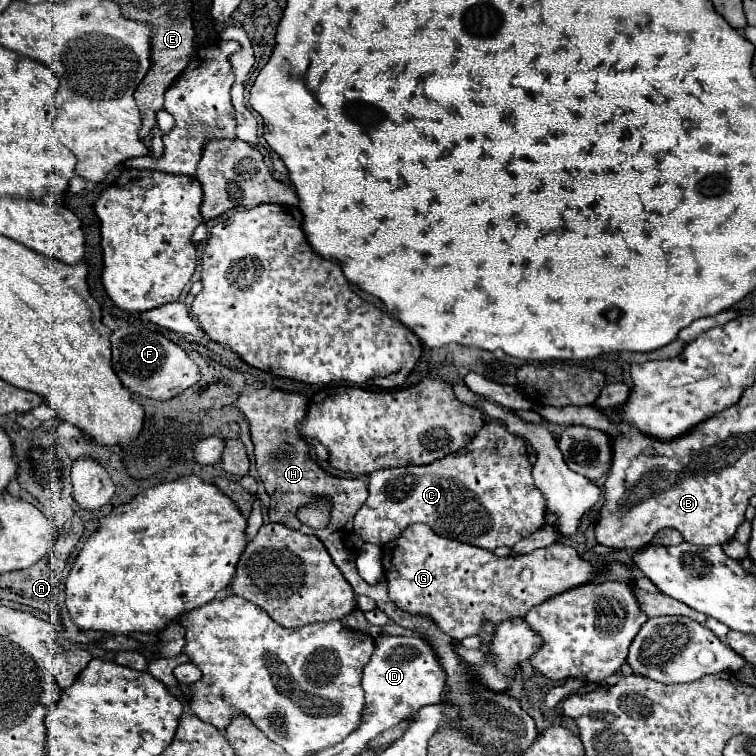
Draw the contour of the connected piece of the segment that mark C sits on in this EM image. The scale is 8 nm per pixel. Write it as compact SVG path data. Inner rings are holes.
M492 419L488 423L484 423L484 427L478 431L478 437L474 437L462 451L456 451L456 453L450 453L434 463L428 463L428 465L406 465L406 467L390 467L390 469L382 469L382 471L374 471L370 475L370 483L368 483L368 499L366 503L362 505L362 509L356 513L354 517L354 531L362 537L362 541L368 541L368 543L376 543L376 545L384 545L392 539L398 537L398 533L414 523L426 523L430 525L438 535L444 535L448 539L456 539L460 543L468 543L468 545L474 545L474 547L482 547L482 549L488 549L488 551L494 551L496 547L512 547L514 543L518 543L520 539L524 539L526 535L532 535L534 531L538 531L542 525L544 525L544 517L546 517L546 509L544 509L544 497L540 495L540 491L536 489L534 485L534 479L532 479L532 463L528 459L528 443L522 439L522 437L516 437L512 435L500 421Z

